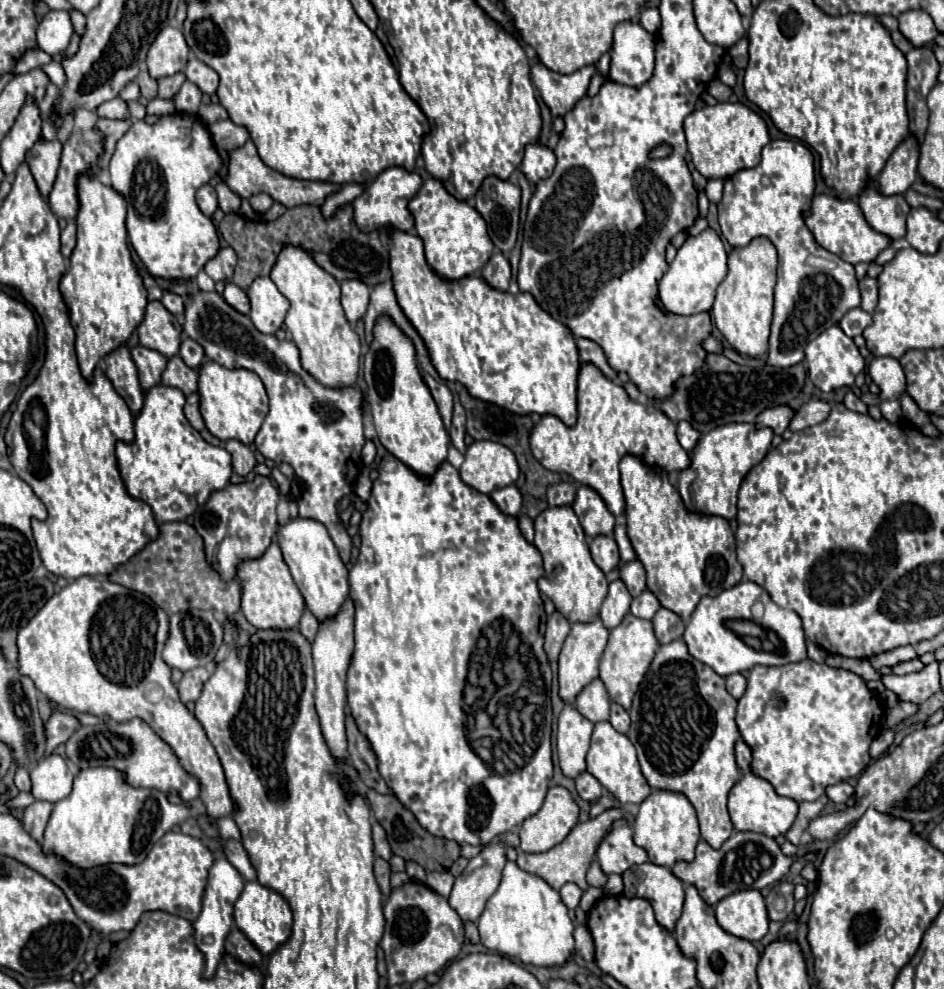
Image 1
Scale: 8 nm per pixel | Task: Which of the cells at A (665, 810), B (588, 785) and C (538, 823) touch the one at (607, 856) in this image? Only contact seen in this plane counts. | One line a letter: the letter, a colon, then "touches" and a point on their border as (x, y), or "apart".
A: touches (638, 845)
B: apart
C: apart

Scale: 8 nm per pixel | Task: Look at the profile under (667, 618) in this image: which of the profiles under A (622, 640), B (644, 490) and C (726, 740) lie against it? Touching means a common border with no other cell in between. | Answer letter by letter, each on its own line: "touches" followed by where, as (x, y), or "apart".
A: touches (653, 632)
B: touches (674, 613)
C: touches (670, 641)

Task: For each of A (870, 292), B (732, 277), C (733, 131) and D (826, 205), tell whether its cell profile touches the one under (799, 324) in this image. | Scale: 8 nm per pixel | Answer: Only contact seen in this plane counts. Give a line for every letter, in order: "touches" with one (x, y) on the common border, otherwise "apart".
A: touches (859, 293)
B: touches (774, 285)
C: touches (750, 167)
D: touches (815, 239)

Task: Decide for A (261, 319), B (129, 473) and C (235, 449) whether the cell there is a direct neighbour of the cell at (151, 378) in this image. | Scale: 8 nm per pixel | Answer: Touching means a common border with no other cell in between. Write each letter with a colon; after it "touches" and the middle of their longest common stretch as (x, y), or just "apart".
A: apart
B: touches (152, 387)
C: apart

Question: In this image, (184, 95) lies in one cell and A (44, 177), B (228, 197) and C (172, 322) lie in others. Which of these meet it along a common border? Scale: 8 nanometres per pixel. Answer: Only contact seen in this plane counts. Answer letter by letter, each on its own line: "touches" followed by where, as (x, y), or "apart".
A: apart
B: apart
C: apart

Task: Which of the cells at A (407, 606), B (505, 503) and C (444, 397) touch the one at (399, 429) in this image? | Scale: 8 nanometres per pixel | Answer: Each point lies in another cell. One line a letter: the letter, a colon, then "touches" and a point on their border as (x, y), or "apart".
A: touches (411, 469)
B: apart
C: touches (434, 400)

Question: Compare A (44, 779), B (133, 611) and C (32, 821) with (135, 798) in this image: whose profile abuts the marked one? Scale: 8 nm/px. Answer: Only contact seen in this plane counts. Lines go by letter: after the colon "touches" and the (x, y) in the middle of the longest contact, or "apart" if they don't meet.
A: touches (69, 792)
B: touches (203, 804)
C: touches (47, 822)

